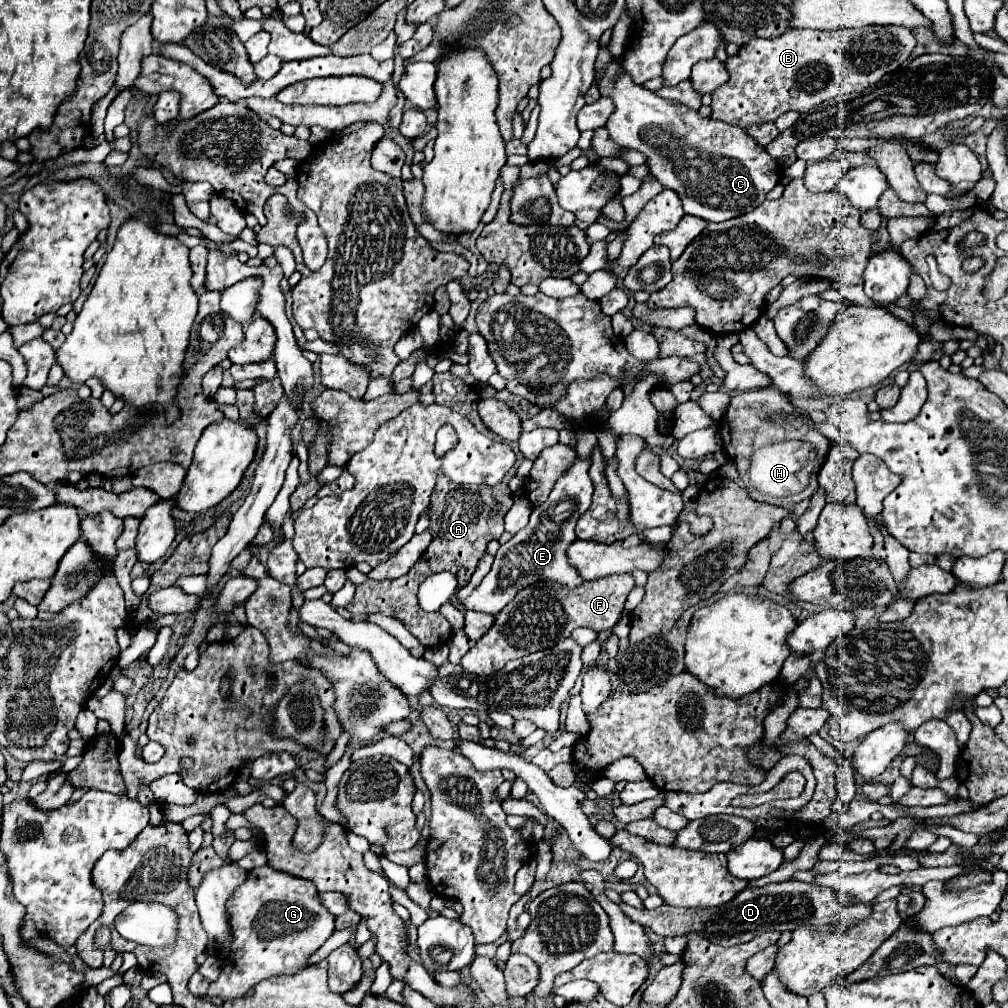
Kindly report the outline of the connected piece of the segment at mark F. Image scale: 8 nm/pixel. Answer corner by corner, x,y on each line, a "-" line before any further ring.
630,573
584,581
576,589
566,589
556,581
536,581
534,585
520,589
516,597
494,617
494,625
462,657
460,665
468,673
484,677
500,671
510,659
520,659
534,651
554,647
560,639
568,639
578,627
604,631
620,619
632,587
634,577

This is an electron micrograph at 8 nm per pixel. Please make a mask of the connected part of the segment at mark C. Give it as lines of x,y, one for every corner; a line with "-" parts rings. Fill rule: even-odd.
612,61
606,67
604,77
598,81
598,87
600,87
600,93
608,95
616,105
612,117
606,123
606,129
610,131
612,141
616,141
618,145
626,149
636,149
644,153
650,161
650,173
666,189
672,189
678,193
678,197
682,199
684,211
688,215
694,215
706,221
728,221
732,217
740,217
744,213
754,211
758,205
762,205
766,199
766,193
774,189
774,185
780,181
780,165
776,163
776,159
772,159
764,147
760,147
752,137
748,137
744,129
728,125
724,121
702,117
698,111
682,103
662,99
656,93
646,91
644,87
636,85
630,79
630,75
624,69
620,69
616,61

